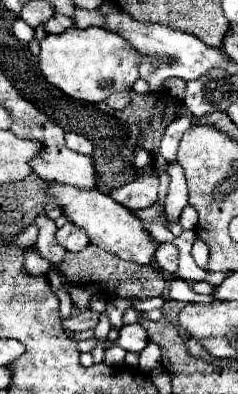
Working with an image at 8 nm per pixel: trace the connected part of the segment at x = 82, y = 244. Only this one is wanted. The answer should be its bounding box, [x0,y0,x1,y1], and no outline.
[56,222,90,252]

